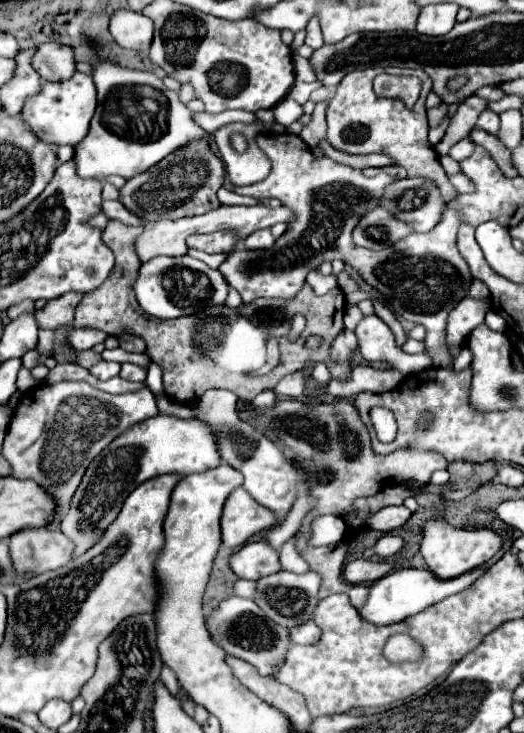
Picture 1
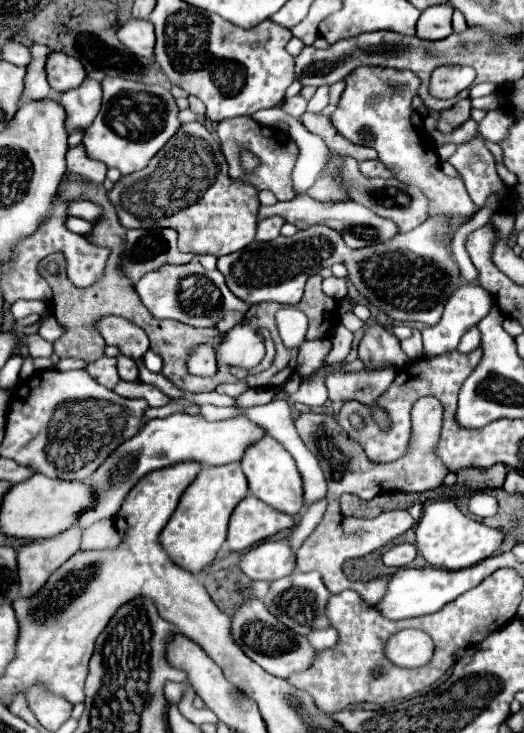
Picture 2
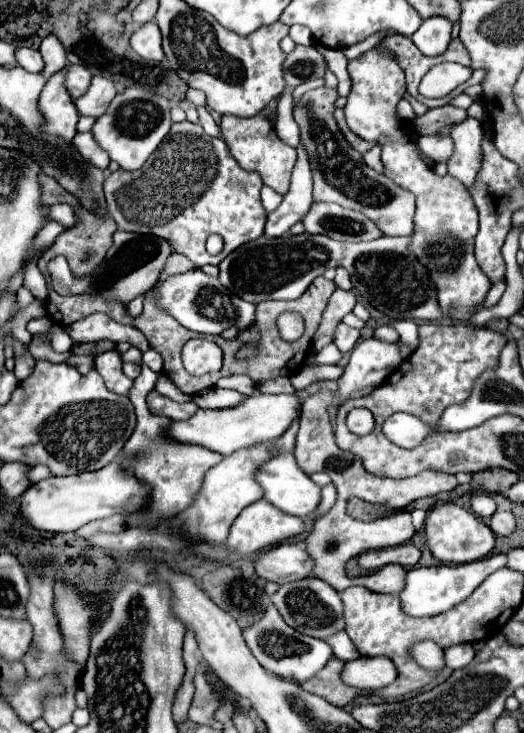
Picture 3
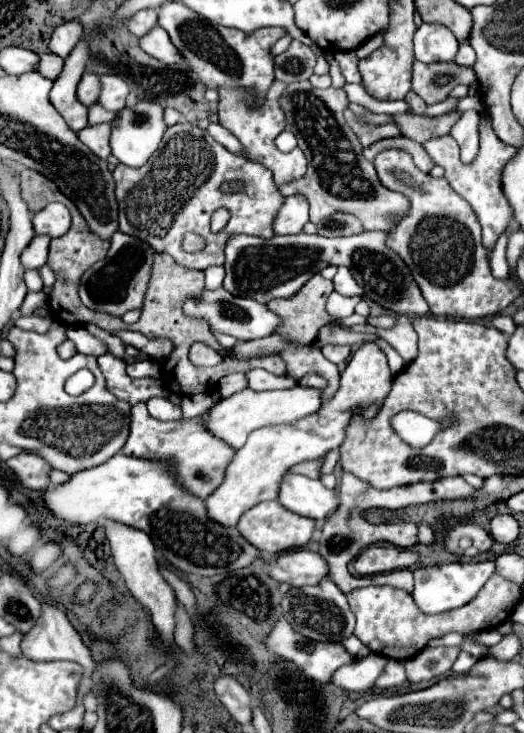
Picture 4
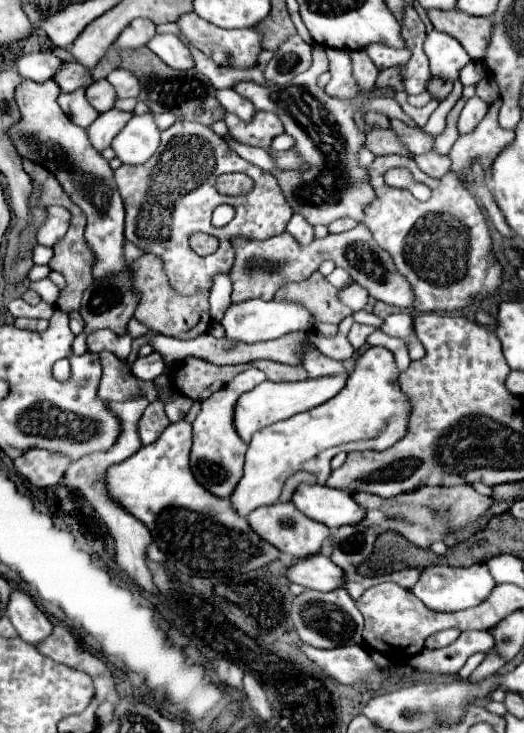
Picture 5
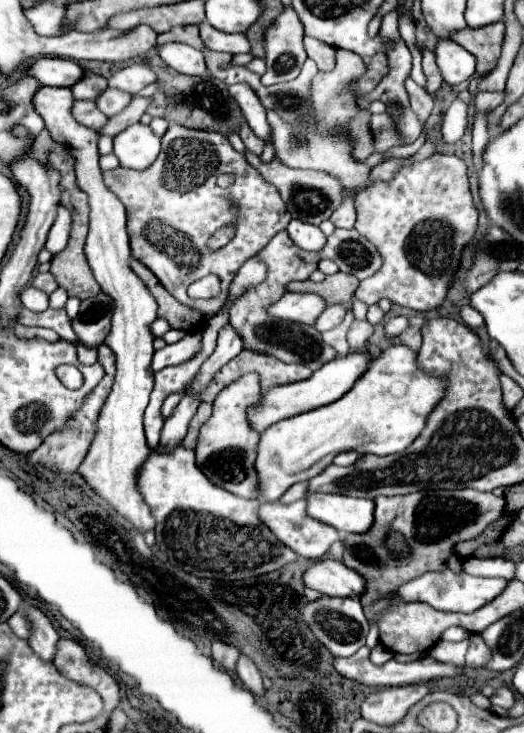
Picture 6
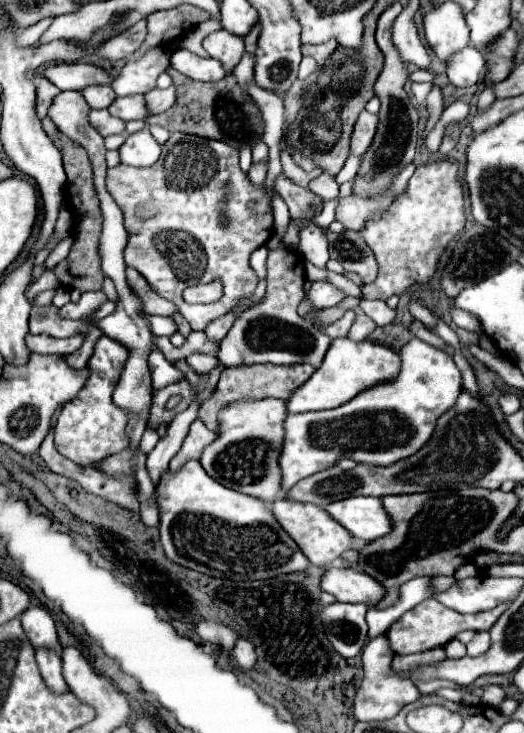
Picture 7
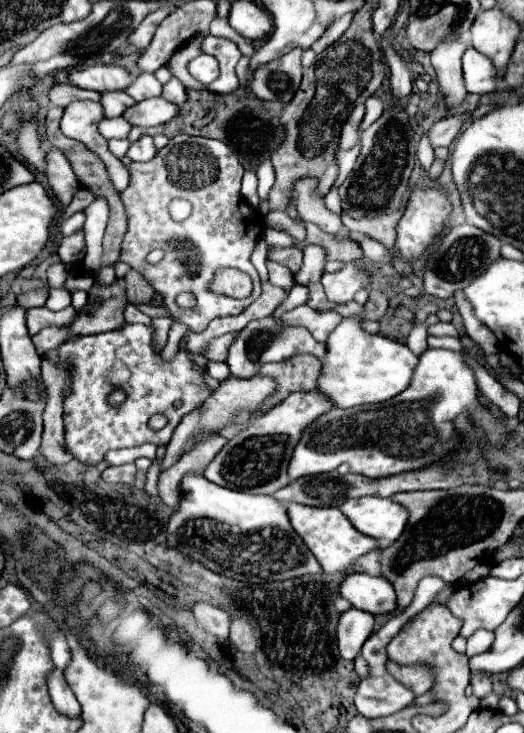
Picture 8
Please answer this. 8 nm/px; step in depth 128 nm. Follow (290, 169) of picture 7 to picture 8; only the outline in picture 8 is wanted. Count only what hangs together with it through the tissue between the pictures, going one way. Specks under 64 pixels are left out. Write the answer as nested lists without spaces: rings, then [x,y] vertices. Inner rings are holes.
[[[298,180],[296,194],[298,194],[298,216],[302,220],[314,222],[324,232],[348,238],[348,230],[344,228],[340,216],[336,212],[330,212],[324,204],[324,196],[316,192],[316,180]]]

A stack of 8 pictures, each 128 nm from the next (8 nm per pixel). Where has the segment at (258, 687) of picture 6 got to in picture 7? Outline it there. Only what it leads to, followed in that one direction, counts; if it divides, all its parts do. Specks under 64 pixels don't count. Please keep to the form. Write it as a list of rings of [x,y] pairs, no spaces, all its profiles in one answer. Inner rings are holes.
[[[238,638],[236,642],[236,648],[232,652],[238,668],[242,670],[252,670],[254,664],[256,664],[256,652],[254,652],[254,644],[246,638]]]

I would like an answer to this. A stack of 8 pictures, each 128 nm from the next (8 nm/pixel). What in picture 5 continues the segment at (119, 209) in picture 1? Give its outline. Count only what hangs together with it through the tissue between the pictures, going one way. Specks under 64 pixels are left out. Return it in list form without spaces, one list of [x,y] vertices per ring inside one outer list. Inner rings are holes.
[[[50,206],[46,210],[46,220],[36,232],[36,240],[42,246],[54,246],[70,228],[70,212],[64,206]]]

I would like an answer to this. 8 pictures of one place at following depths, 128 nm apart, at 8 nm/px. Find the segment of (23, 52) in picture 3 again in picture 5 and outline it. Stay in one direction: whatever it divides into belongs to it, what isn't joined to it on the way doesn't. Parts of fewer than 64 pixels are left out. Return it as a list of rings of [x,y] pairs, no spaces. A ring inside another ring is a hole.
[[[64,62],[62,68],[60,68],[60,72],[56,72],[54,80],[56,80],[56,84],[60,86],[62,92],[72,92],[72,90],[76,90],[80,86],[86,88],[92,82],[92,76],[80,64]]]

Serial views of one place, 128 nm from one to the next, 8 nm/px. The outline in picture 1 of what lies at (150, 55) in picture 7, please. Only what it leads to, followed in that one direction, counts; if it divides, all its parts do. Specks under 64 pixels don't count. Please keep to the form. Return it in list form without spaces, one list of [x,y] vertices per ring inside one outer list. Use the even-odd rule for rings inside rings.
[[[74,72],[72,80],[42,82],[40,92],[24,102],[20,116],[24,124],[28,124],[28,128],[36,136],[40,136],[40,140],[52,146],[76,146],[88,134],[94,110],[96,110],[96,88],[92,76],[84,72]]]

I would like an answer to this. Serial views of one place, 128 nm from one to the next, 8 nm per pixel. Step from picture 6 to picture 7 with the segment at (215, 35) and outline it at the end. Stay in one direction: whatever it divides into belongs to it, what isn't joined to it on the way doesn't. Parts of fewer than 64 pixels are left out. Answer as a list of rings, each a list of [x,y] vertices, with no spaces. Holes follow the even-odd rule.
[[[218,30],[204,38],[204,48],[212,58],[220,60],[228,70],[232,70],[244,54],[244,40],[226,30]]]

